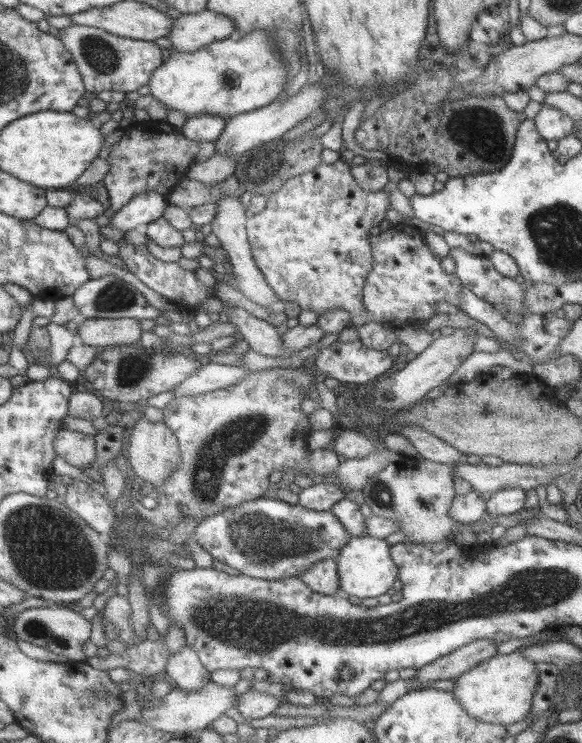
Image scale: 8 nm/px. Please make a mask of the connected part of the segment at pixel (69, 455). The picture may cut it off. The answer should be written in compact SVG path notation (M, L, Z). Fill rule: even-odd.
M61 429L54 442L59 457L74 467L87 468L97 458L93 434Z

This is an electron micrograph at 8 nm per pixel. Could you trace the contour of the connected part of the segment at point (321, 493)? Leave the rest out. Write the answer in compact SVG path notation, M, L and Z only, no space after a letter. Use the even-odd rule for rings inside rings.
M324 479L322 483L308 486L299 493L299 505L319 512L329 512L345 498L346 491Z

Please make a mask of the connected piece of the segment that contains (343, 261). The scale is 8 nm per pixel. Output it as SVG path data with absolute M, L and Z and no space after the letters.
M342 159L333 164L324 162L313 172L289 179L279 192L268 197L263 212L249 217L247 229L255 263L280 300L297 301L303 310L310 310L318 317L341 308L349 312L351 324L362 325L369 321L362 306L364 285L372 270L372 250L367 236L369 228L383 221L385 212L390 208L390 194L382 190L367 192L359 188L350 174L350 167Z

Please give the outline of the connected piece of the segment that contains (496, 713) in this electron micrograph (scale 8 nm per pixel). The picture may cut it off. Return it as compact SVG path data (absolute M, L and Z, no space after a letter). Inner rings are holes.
M519 649L508 654L496 654L481 661L453 681L455 684L451 694L457 698L461 710L480 722L501 726L513 724L526 717L538 686L535 663L525 658Z

